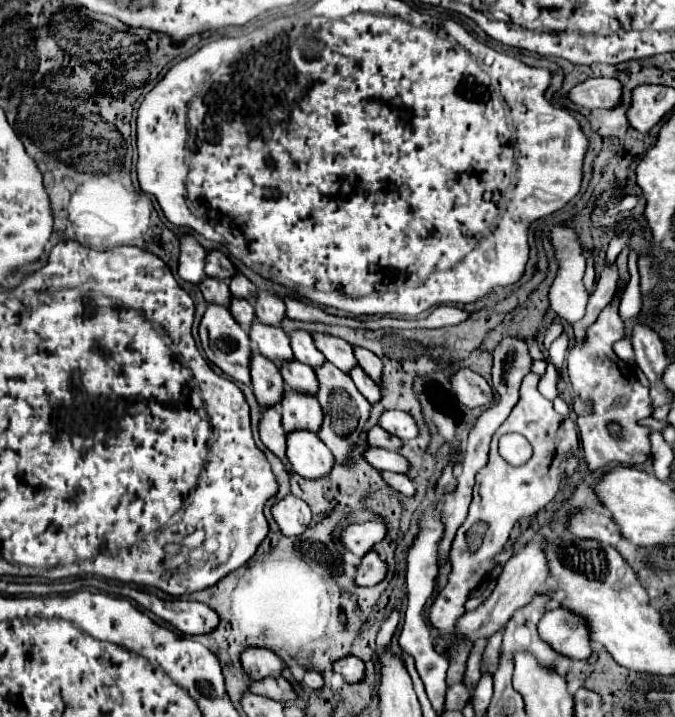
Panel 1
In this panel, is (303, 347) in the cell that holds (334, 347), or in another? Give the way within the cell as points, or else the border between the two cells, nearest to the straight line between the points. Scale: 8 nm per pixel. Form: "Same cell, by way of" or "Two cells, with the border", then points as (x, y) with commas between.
Two cells, with the border (312, 334), (317, 350), (319, 350), (319, 352), (321, 352), (321, 354), (325, 356), (326, 361)

